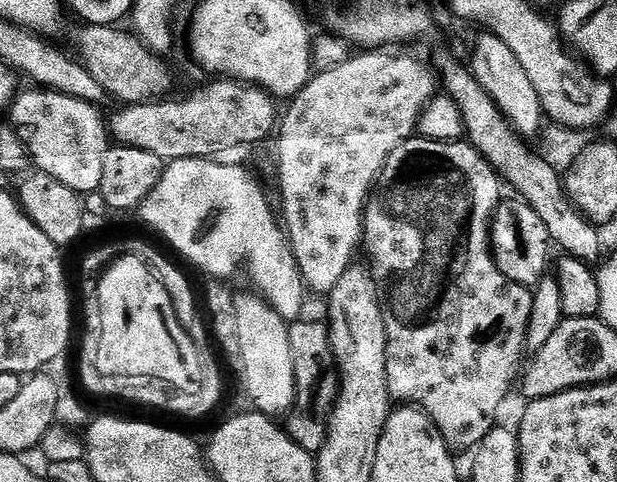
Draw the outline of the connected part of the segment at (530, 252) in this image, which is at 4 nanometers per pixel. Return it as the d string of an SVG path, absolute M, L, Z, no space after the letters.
M502 200L493 212L493 227L489 230L489 238L493 244L493 258L499 271L507 275L507 279L526 287L535 287L551 269L549 232L543 219L535 215L535 211L526 201L512 200Z

